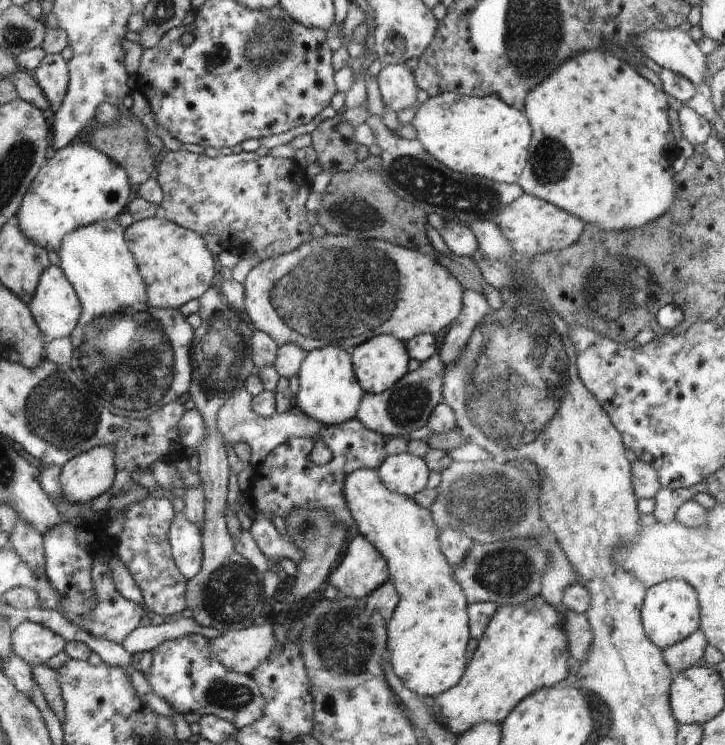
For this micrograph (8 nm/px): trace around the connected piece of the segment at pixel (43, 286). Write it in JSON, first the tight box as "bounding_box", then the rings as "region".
{"bounding_box":[28,265,82,346],"region":[[[52,265],[42,274],[38,290],[28,305],[35,317],[35,322],[42,331],[44,346],[55,339],[70,338],[75,326],[82,318],[82,303],[74,289],[75,287],[58,266]]]}

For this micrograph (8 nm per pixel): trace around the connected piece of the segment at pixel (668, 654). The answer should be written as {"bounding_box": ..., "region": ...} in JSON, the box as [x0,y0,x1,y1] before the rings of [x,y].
{"bounding_box":[662,629,707,676],"region":[[[698,629],[683,641],[662,650],[662,654],[671,674],[674,676],[687,668],[698,665],[707,645],[704,633]]]}

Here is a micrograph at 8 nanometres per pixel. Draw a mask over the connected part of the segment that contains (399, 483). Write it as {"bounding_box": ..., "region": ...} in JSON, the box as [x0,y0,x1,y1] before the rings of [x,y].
{"bounding_box":[377,452,430,498],"region":[[[407,452],[387,456],[377,468],[377,473],[390,492],[412,498],[425,489],[430,470],[423,458]]]}

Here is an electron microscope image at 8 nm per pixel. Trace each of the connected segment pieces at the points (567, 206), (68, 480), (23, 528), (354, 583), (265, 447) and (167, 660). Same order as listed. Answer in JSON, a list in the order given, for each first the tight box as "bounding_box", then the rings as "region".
[{"bounding_box":[518,50,679,231],"region":[[[595,50],[576,53],[576,58],[588,58],[592,62],[592,70],[588,74],[572,74],[572,86],[568,86],[568,78],[564,82],[548,82],[543,80],[534,89],[528,91],[525,98],[524,113],[532,127],[531,141],[528,147],[527,164],[518,178],[518,184],[524,193],[541,198],[552,203],[559,209],[573,214],[576,218],[583,219],[585,223],[597,226],[602,231],[630,231],[642,225],[658,220],[672,206],[675,201],[675,184],[673,181],[672,162],[679,154],[676,139],[670,129],[667,108],[668,97],[660,86],[654,86],[650,81],[641,76],[638,71],[628,63],[614,56],[610,50]]]},{"bounding_box":[62,447,117,503],"region":[[[95,447],[71,458],[62,466],[63,496],[70,503],[94,501],[111,488],[117,473],[115,453],[111,447]]]},{"bounding_box":[8,519,46,575],"region":[[[18,519],[9,536],[8,545],[38,575],[46,569],[46,552],[43,550],[43,534],[35,526]]]},{"bounding_box":[325,535,389,599],"region":[[[362,535],[356,536],[346,550],[346,556],[329,574],[325,585],[339,590],[340,596],[366,599],[389,579],[385,558]]]},{"bounding_box":[217,386,325,468],"region":[[[244,386],[235,390],[219,408],[217,414],[217,427],[220,431],[221,437],[225,442],[225,446],[229,444],[243,442],[248,443],[251,450],[251,466],[256,468],[277,446],[286,442],[287,438],[293,436],[299,437],[312,437],[314,440],[319,440],[317,434],[320,429],[325,426],[309,417],[305,412],[300,409],[290,410],[280,415],[272,415],[271,417],[264,418],[257,415],[250,405],[250,392]]]},{"bounding_box":[144,634,266,729],"region":[[[189,634],[156,646],[150,652],[151,664],[144,674],[152,690],[179,713],[214,715],[231,722],[237,729],[243,729],[260,720],[266,698],[250,675],[228,670],[218,661],[211,653],[208,641],[202,635]]]}]

